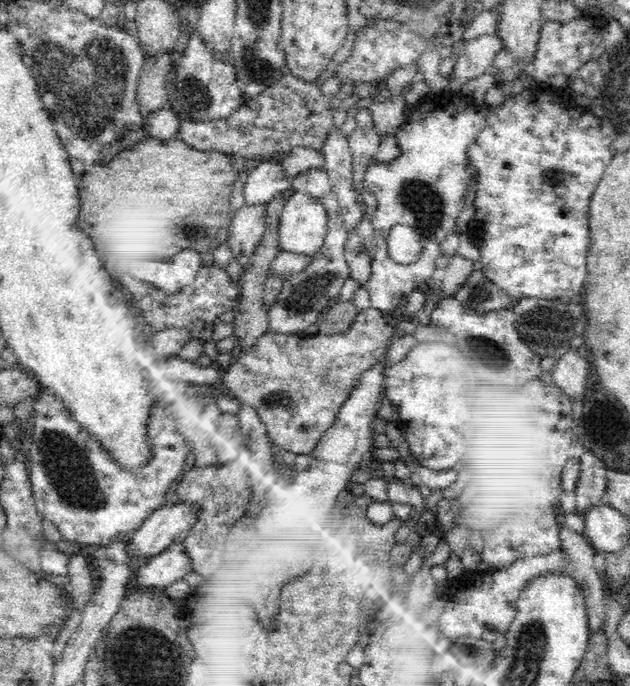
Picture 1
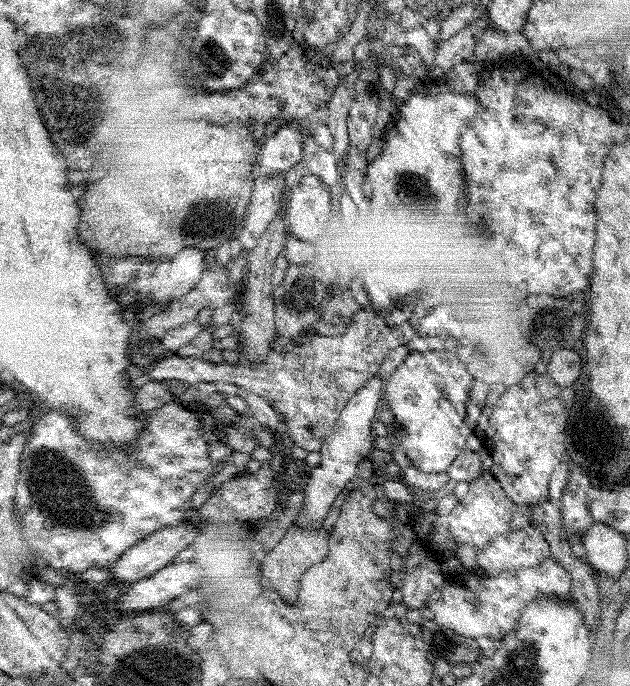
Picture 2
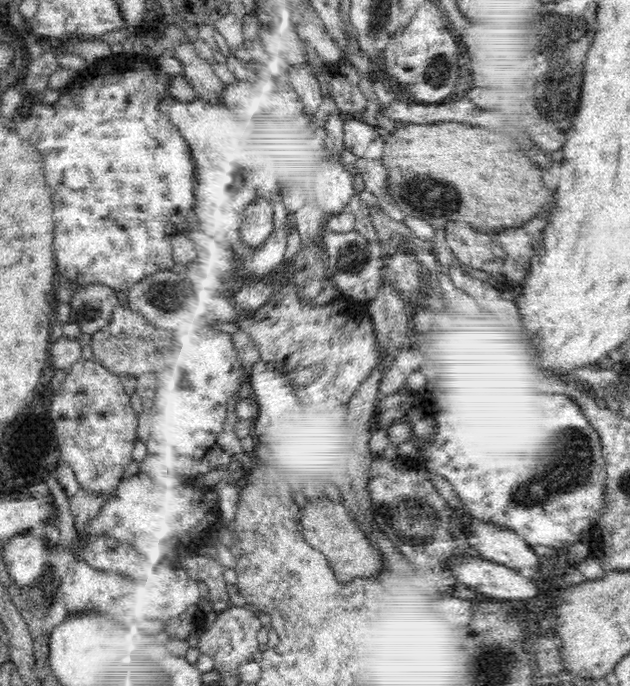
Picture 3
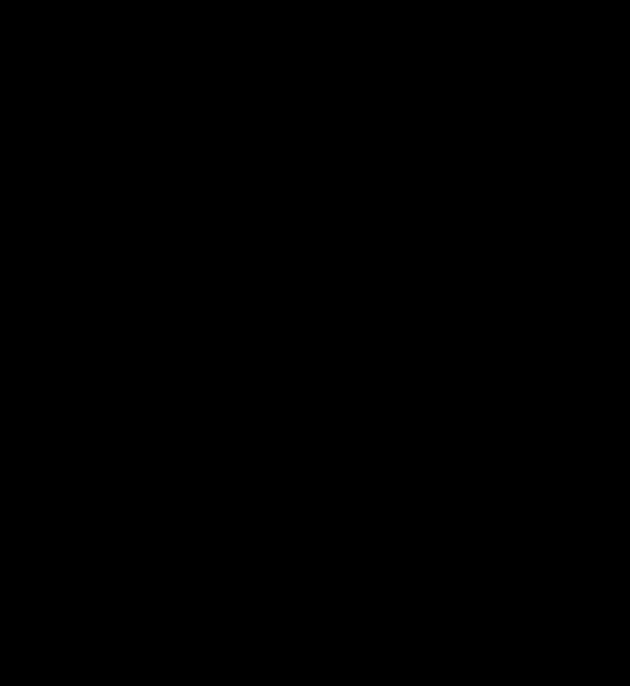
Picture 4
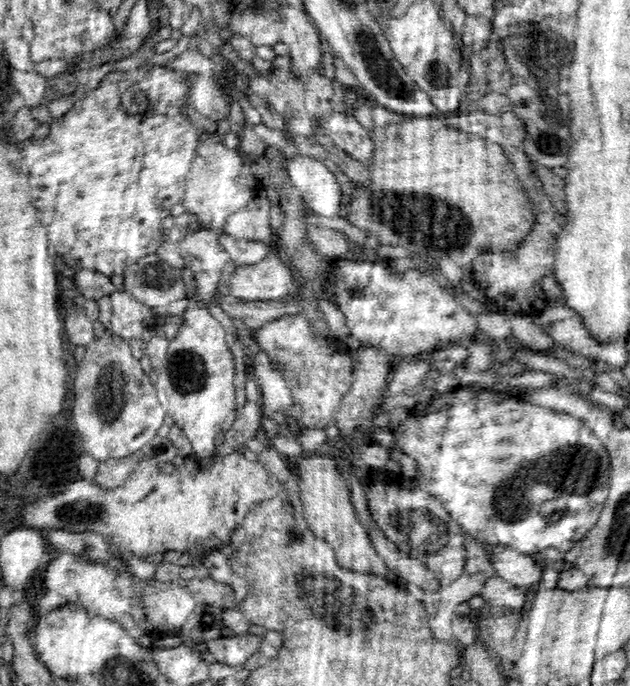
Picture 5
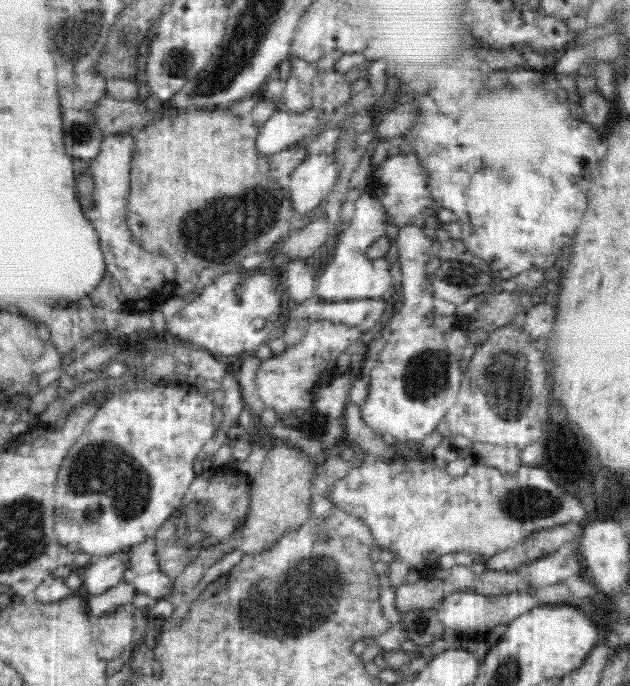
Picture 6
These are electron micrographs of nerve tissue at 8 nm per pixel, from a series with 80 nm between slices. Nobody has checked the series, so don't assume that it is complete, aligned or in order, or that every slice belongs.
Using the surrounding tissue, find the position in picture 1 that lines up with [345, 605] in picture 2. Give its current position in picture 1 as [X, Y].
[333, 611]

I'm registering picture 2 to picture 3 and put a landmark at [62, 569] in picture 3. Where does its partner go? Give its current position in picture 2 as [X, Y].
[574, 570]

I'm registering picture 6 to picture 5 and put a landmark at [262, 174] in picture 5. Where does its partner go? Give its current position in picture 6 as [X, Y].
[360, 178]

